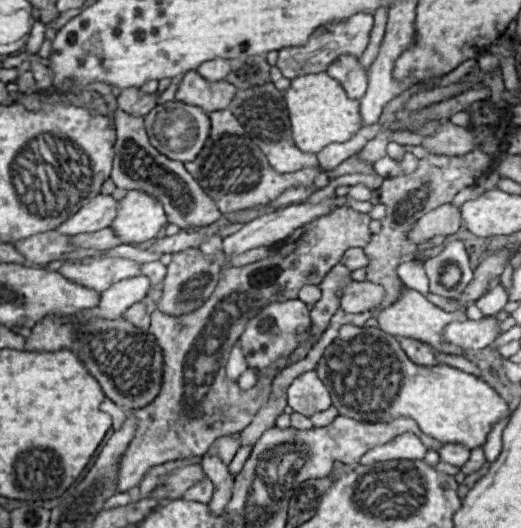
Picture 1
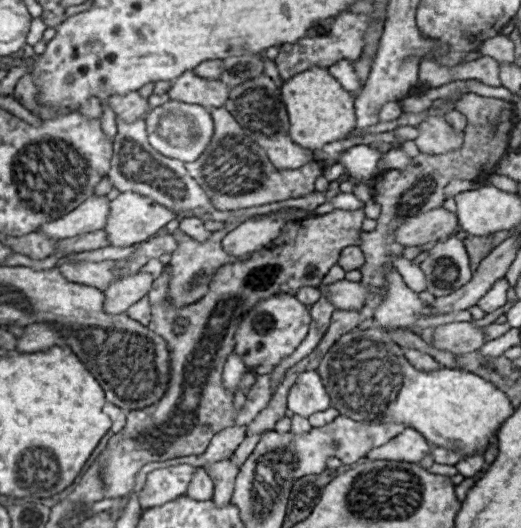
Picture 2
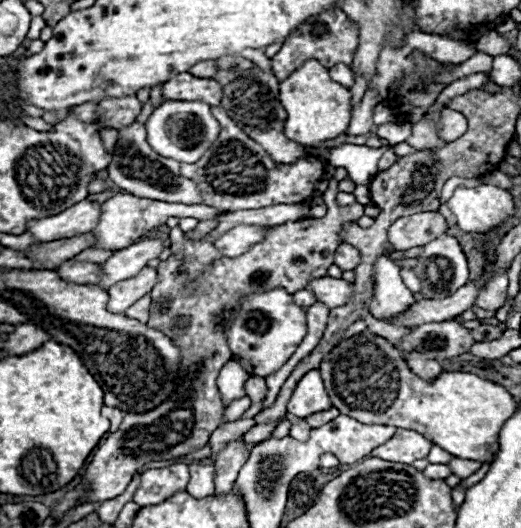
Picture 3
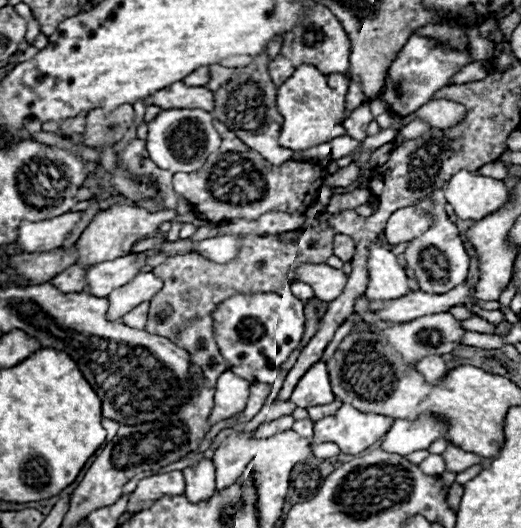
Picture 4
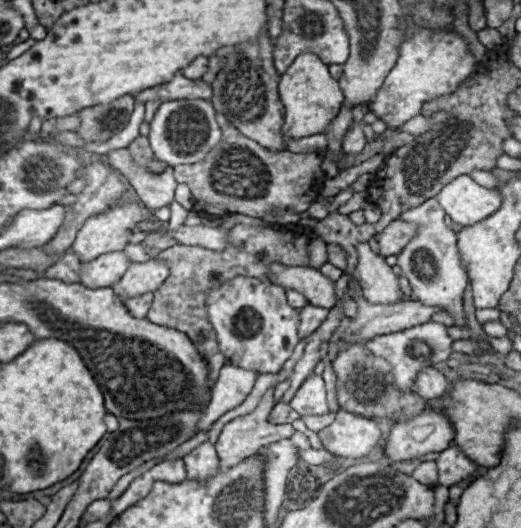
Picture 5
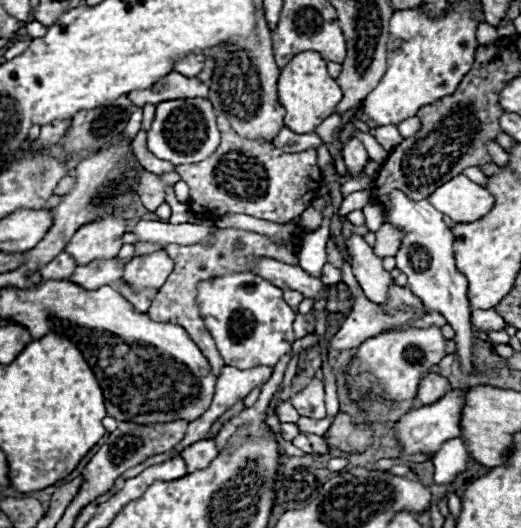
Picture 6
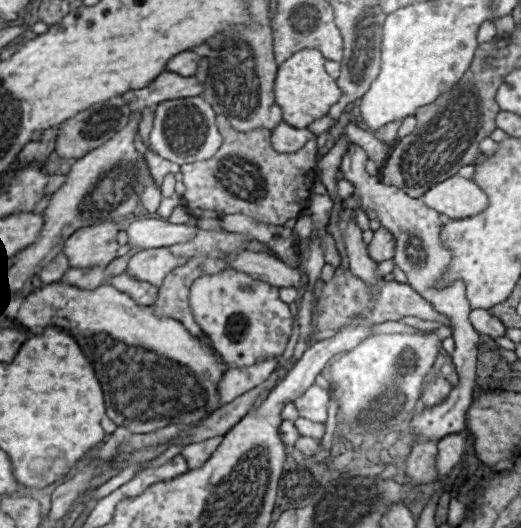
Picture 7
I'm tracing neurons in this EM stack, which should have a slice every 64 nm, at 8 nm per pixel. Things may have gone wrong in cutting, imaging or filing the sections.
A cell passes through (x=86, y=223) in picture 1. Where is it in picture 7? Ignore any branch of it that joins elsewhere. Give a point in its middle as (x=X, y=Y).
(x=8, y=236)

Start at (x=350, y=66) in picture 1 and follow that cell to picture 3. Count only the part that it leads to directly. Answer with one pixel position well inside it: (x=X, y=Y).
(x=342, y=73)

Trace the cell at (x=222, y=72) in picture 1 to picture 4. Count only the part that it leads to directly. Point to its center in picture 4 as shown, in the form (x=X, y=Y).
(x=198, y=78)

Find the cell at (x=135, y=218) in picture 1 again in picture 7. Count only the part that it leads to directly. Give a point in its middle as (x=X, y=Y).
(x=96, y=246)

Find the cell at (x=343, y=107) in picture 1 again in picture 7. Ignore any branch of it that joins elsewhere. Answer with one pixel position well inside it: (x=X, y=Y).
(x=304, y=90)

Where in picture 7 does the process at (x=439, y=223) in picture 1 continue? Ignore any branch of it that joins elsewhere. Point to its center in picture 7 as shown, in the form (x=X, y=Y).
(x=383, y=248)

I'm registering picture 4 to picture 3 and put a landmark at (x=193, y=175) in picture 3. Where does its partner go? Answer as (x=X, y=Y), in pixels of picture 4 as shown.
(x=191, y=183)

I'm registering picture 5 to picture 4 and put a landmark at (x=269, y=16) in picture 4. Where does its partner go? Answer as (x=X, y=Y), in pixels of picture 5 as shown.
(x=271, y=8)

